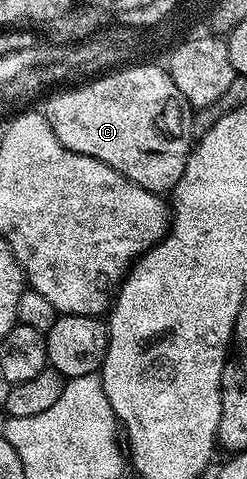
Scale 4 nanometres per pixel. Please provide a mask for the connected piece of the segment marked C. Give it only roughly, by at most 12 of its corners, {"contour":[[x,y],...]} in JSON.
{"contour":[[151,68],[41,104],[69,150],[150,192],[191,157],[191,103]]}

